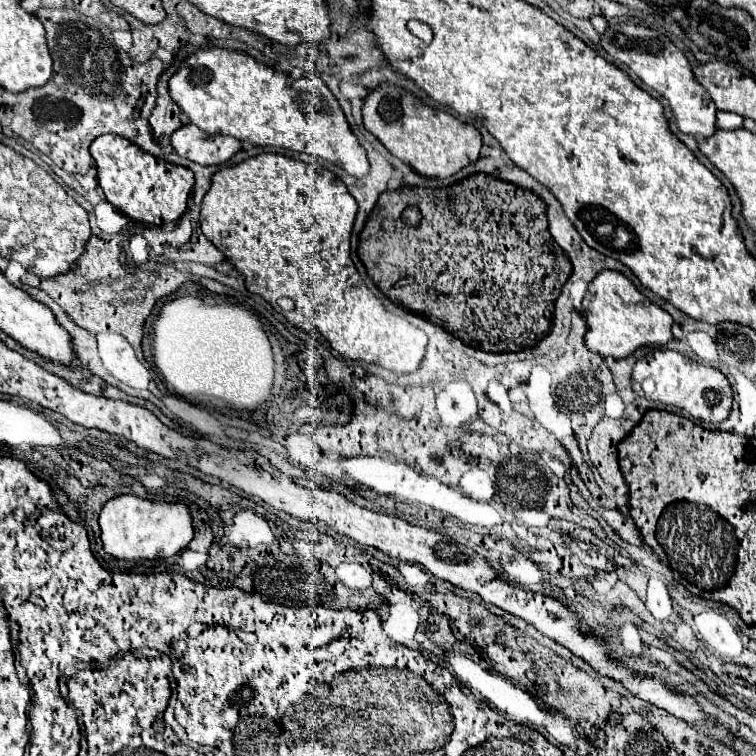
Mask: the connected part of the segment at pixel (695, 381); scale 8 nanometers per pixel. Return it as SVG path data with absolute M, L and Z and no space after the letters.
M655 350L639 358L635 362L631 382L637 396L685 410L693 420L721 422L731 412L733 394L729 380L717 368L703 366L699 362L689 362L675 350Z

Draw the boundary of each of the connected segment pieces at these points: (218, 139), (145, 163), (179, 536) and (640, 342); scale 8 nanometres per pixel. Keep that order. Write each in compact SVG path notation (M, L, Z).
M185 124L175 130L171 144L179 156L189 158L201 166L223 164L241 148L241 142L237 138L223 134L207 136L195 124Z
M117 134L95 138L91 144L91 156L95 160L97 180L105 198L129 218L141 224L161 226L165 222L177 222L185 212L187 198L193 188L193 172L189 168L147 154Z
M121 494L111 498L99 514L99 526L105 552L123 560L135 558L153 560L157 556L169 558L183 550L193 540L193 522L187 504L151 502L135 494Z
M603 270L591 280L583 298L583 316L587 320L585 342L591 352L601 356L627 358L641 346L663 346L673 340L673 318L661 306L647 300L629 278L615 270Z

